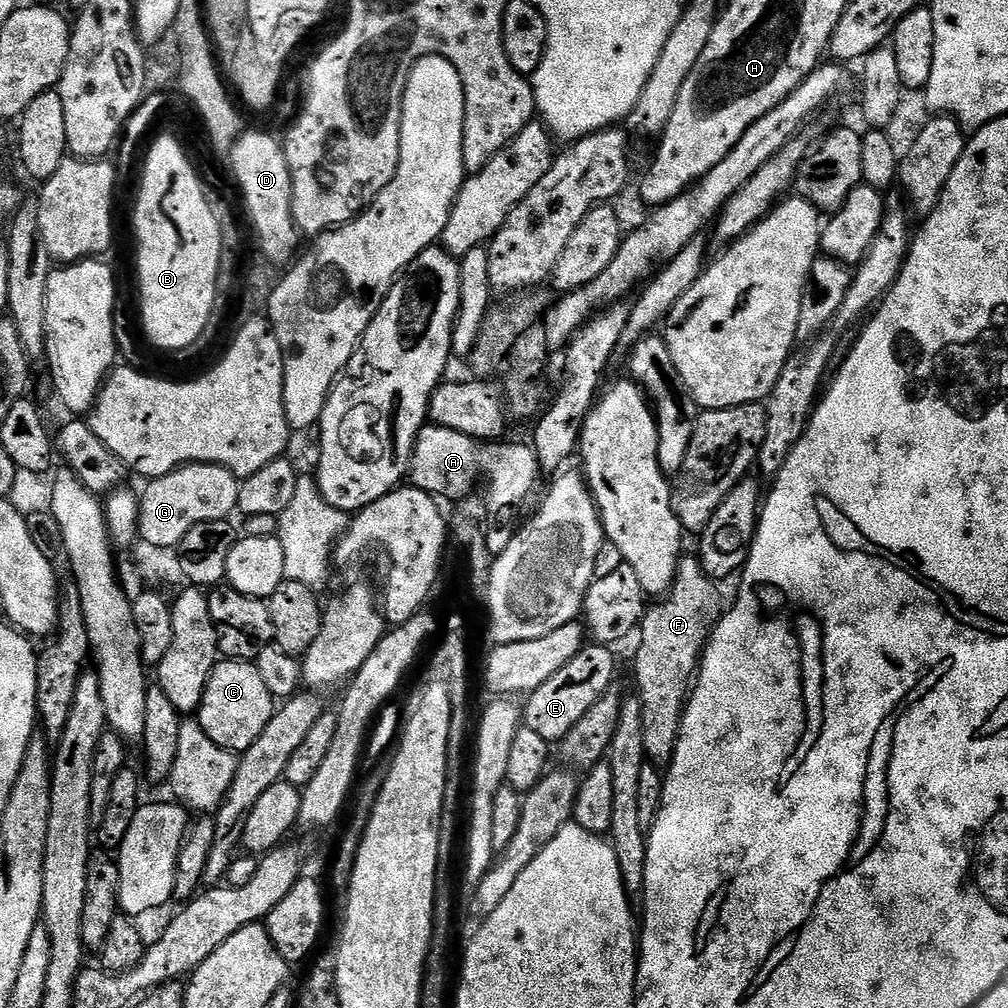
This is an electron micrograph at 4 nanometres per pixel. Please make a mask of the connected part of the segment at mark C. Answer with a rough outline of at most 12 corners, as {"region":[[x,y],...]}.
{"region":[[224,658],[198,709],[212,742],[242,754],[277,701],[255,663]]}

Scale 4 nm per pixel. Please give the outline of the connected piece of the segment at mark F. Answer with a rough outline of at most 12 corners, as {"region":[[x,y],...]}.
{"region":[[695,555],[634,661],[648,763],[671,764],[720,592]]}

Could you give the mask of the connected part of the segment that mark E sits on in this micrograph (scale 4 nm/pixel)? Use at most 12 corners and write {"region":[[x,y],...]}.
{"region":[[608,646],[581,648],[527,693],[522,720],[561,741],[614,684]]}

